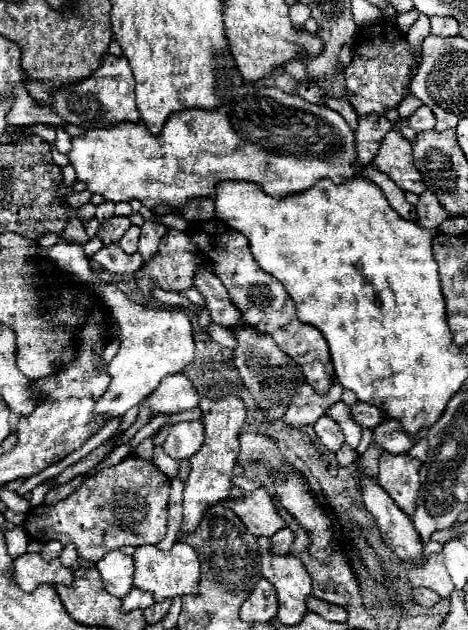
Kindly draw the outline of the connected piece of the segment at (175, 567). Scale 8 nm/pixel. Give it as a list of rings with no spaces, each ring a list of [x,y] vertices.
[[[177,542],[167,552],[159,550],[155,546],[139,546],[133,560],[135,560],[133,584],[139,590],[155,594],[153,598],[157,602],[163,602],[163,600],[175,598],[175,596],[187,596],[187,594],[199,592],[199,558],[197,558],[197,552],[187,544]]]

